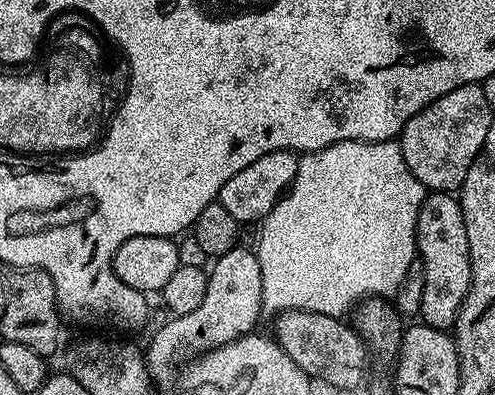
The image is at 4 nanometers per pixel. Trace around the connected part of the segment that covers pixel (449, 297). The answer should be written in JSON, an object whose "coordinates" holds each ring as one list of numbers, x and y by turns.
{"coordinates":[[427,193,416,224,417,257,424,262,424,292,420,318,425,325,449,331,458,318,458,310,468,296,472,264,468,252,468,228,464,228,462,203,453,193]]}

